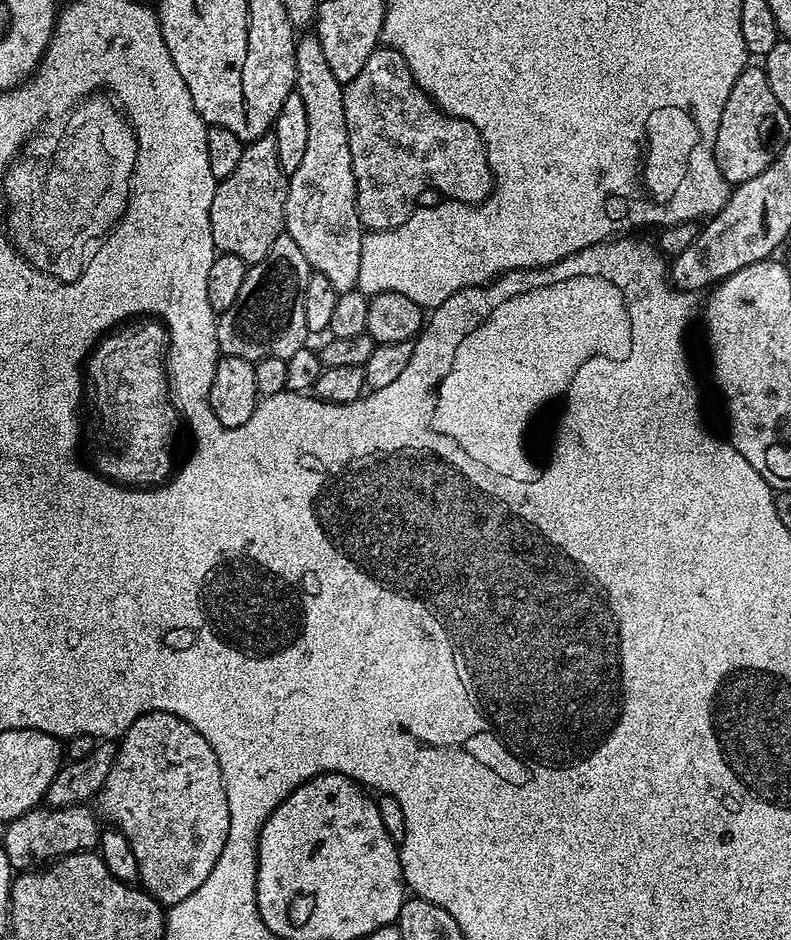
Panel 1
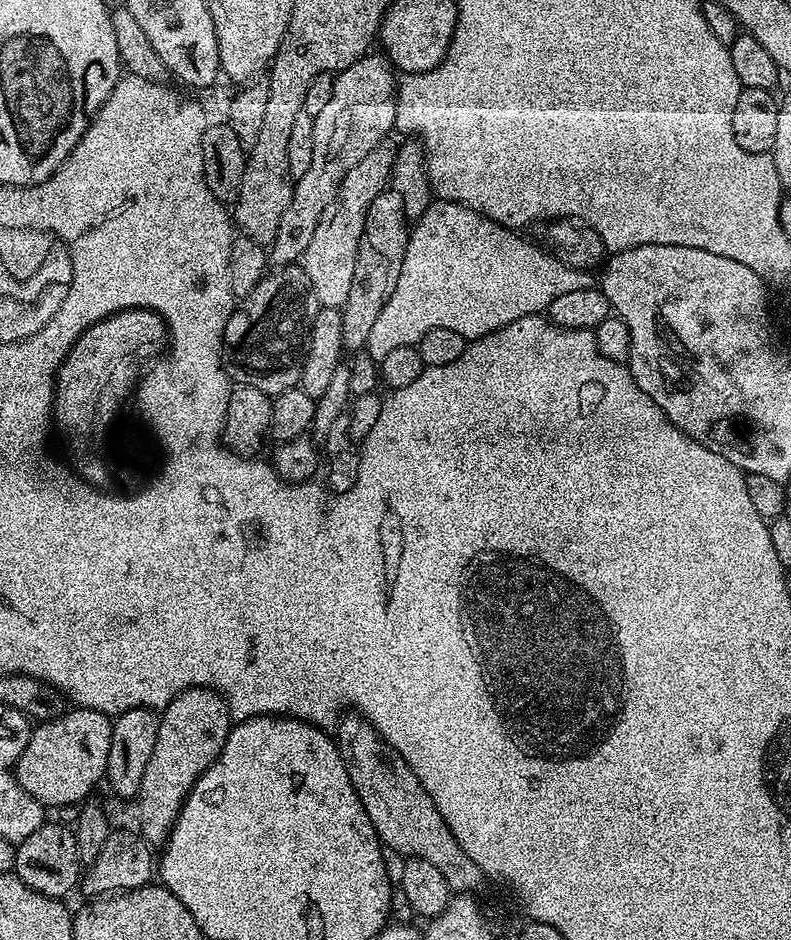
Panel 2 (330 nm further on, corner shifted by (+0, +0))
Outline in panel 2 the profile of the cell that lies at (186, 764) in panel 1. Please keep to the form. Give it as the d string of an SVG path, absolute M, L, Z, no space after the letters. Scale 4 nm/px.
M187 688L160 712L158 742L154 742L154 754L150 754L146 774L142 774L138 797L138 828L149 844L163 845L172 835L172 827L185 798L200 775L220 757L220 751L226 746L226 738L233 727L234 721L228 713L227 700L212 688Z

